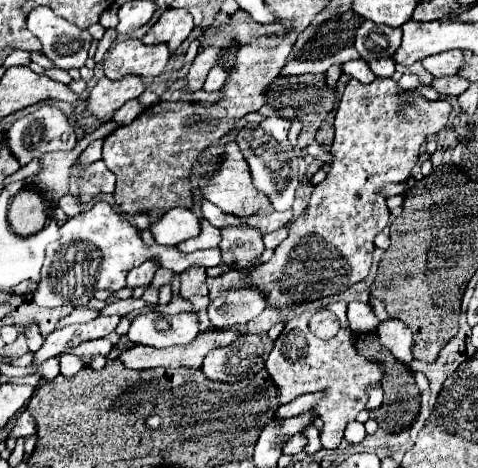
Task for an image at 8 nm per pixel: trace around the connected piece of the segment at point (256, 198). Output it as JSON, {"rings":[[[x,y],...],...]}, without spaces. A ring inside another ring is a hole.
{"rings":[[[226,143],[224,145],[224,155],[222,155],[218,167],[210,175],[200,175],[200,187],[198,189],[200,189],[204,199],[214,203],[224,213],[232,213],[236,217],[248,217],[252,213],[272,213],[274,211],[270,201],[264,199],[264,193],[260,193],[252,185],[248,165],[246,165],[246,161],[244,161],[236,143]]]}

